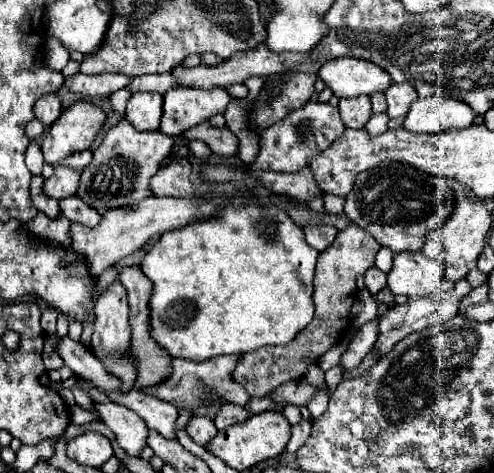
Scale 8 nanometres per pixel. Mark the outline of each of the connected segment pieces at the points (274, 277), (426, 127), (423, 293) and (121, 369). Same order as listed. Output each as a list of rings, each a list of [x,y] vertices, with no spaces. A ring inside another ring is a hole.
[[[224,165],[204,167],[202,177],[214,185],[232,181],[238,189],[230,198],[210,196],[214,203],[220,203],[222,213],[212,219],[186,225],[176,231],[164,233],[142,259],[140,267],[154,283],[150,297],[152,313],[152,335],[172,357],[184,357],[202,361],[216,355],[244,355],[264,345],[286,345],[298,331],[302,331],[314,315],[314,267],[318,251],[306,243],[304,231],[288,219],[288,215],[276,207],[262,207],[248,201],[248,189],[259,185],[259,181],[248,173],[228,169]]]
[[[432,95],[426,99],[416,99],[404,127],[412,133],[442,133],[448,129],[466,129],[472,125],[476,113],[464,101],[456,101],[452,97]]]
[[[422,251],[396,253],[394,265],[388,273],[388,287],[394,295],[428,297],[438,291],[444,279],[442,263],[426,257]]]
[[[116,281],[108,285],[104,295],[98,297],[96,301],[96,321],[94,321],[94,335],[92,335],[92,353],[98,357],[98,361],[120,381],[120,393],[128,393],[134,379],[136,371],[132,363],[128,363],[126,349],[130,347],[130,327],[128,327],[128,301],[126,301],[126,291],[124,287]]]

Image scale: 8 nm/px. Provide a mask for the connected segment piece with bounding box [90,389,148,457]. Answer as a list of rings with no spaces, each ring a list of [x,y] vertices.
[[[92,389],[90,397],[96,403],[96,411],[100,413],[102,421],[114,431],[116,443],[128,457],[140,457],[148,441],[148,427],[144,419],[140,419],[134,411],[108,401],[100,389]]]

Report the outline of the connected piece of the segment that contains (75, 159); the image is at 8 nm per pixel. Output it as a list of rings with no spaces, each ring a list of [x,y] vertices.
[[[84,150],[65,159],[62,165],[70,165],[70,167],[76,167],[76,169],[84,169],[86,165],[92,162],[93,154],[91,150]]]

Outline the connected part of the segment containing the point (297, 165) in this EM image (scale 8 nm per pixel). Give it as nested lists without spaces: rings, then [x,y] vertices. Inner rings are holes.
[[[308,101],[296,109],[296,113],[288,113],[284,121],[272,125],[262,131],[260,135],[260,153],[252,163],[252,169],[266,169],[266,171],[298,171],[304,169],[308,157],[324,151],[340,133],[344,133],[344,123],[336,107],[320,101]]]

